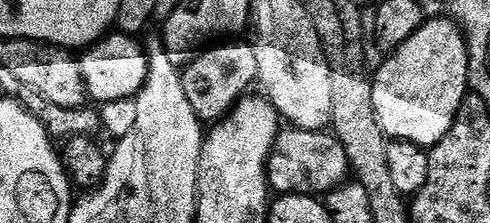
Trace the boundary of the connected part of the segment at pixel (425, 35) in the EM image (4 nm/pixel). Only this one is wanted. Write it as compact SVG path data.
M448 17L429 18L397 51L391 52L372 79L372 96L378 125L382 125L389 140L401 139L414 145L430 149L450 129L452 119L458 113L465 95L469 94L468 40L459 23Z

